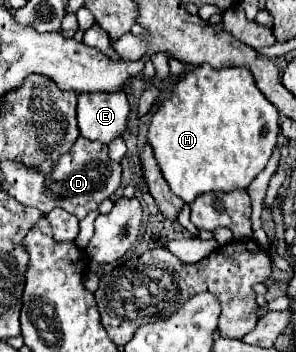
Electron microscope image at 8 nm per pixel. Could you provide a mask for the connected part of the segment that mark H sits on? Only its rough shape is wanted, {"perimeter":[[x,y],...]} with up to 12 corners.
{"perimeter":[[247,68],[189,70],[149,126],[171,192],[245,190],[279,138]]}

